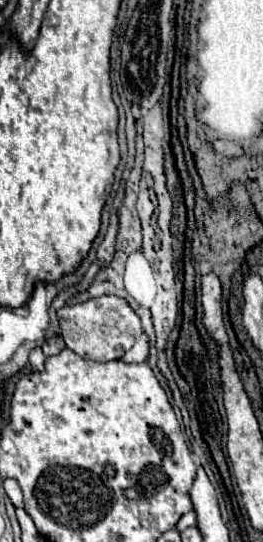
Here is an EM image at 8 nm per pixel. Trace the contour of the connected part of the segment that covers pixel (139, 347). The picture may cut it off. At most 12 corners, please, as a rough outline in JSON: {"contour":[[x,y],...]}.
{"contour":[[141,335],[121,357],[123,363],[143,363],[149,355],[147,337]]}

